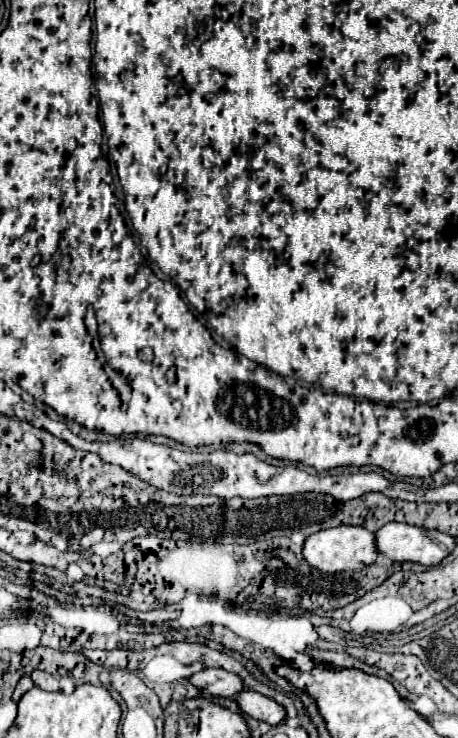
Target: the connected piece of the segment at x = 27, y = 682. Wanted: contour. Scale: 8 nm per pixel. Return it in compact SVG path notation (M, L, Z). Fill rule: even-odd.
M24 675L24 677L18 681L18 685L16 685L14 693L12 693L12 701L14 701L14 703L18 703L18 701L22 699L22 695L24 695L26 691L30 691L32 687L34 687L34 683L32 683L30 675Z

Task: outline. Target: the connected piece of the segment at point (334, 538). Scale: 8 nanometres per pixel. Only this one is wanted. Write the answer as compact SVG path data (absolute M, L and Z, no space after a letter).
M340 525L340 527L318 531L318 533L310 535L304 543L302 555L312 567L316 567L324 573L340 573L340 571L352 571L352 569L360 571L362 567L374 563L378 551L376 551L376 545L374 545L374 533L370 533L364 527Z

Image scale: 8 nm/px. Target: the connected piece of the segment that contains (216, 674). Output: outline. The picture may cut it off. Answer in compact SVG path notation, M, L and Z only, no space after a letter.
M202 669L200 673L194 673L190 677L190 683L210 695L230 697L230 699L236 699L236 695L246 689L240 675L224 669Z

